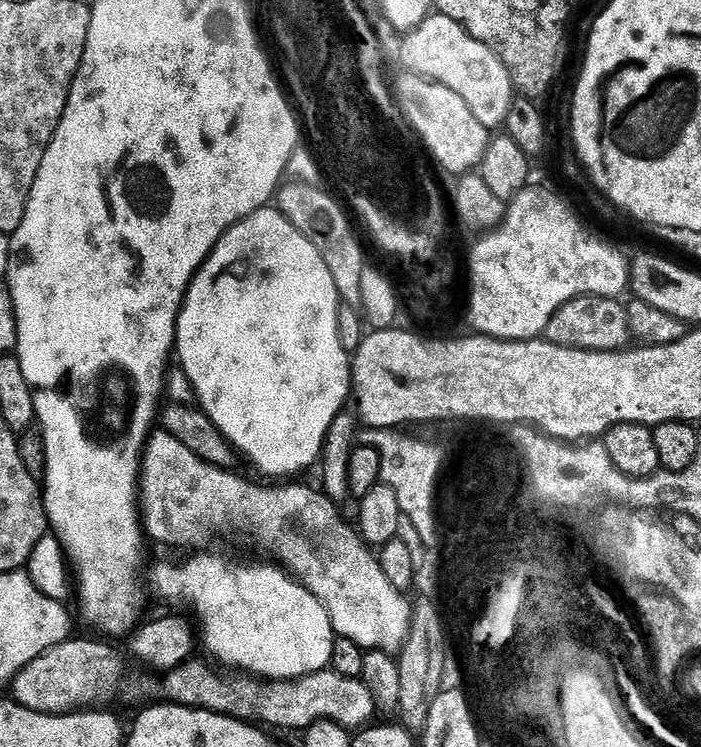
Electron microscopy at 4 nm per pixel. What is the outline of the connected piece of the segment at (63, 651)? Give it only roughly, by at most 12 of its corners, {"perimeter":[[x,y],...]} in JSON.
{"perimeter":[[69,638],[11,677],[35,712],[104,706],[116,691],[272,728],[378,709],[363,679],[223,680],[185,662],[128,676],[111,643]]}

